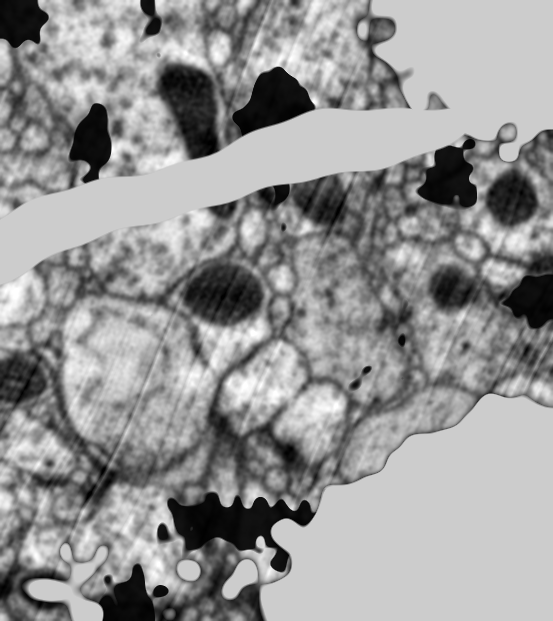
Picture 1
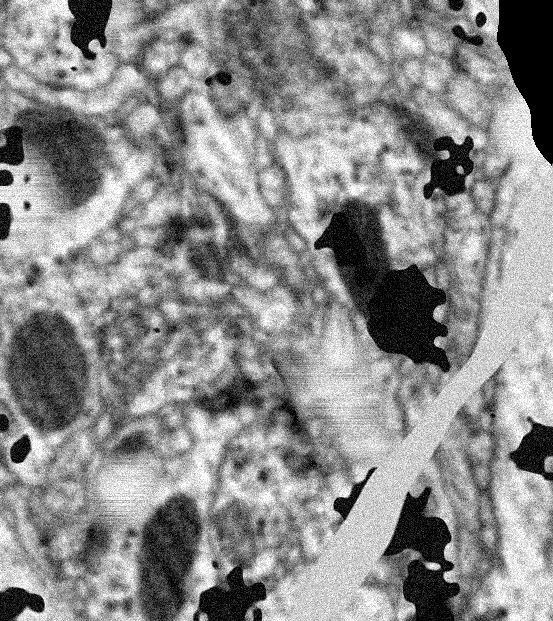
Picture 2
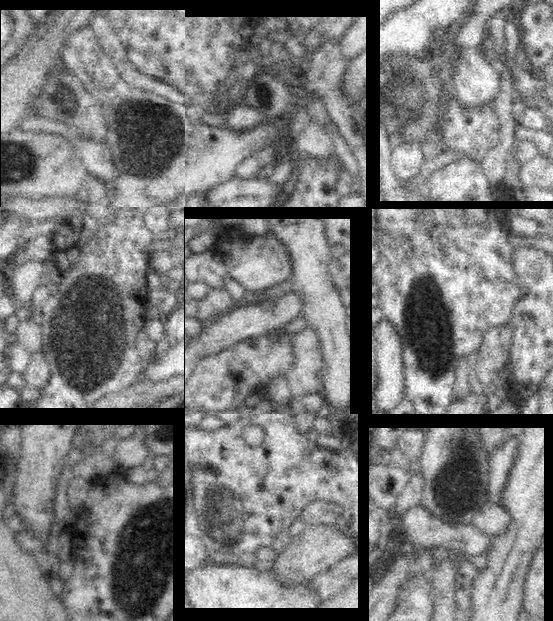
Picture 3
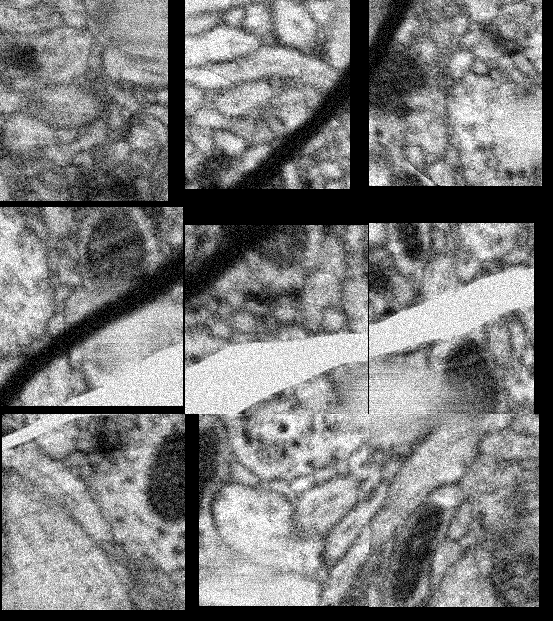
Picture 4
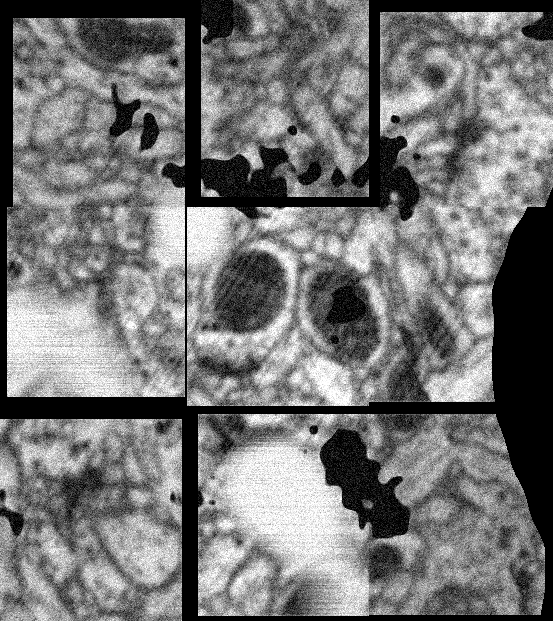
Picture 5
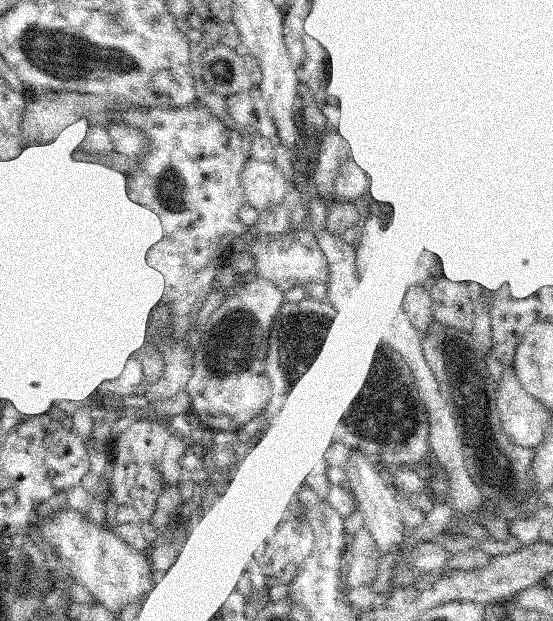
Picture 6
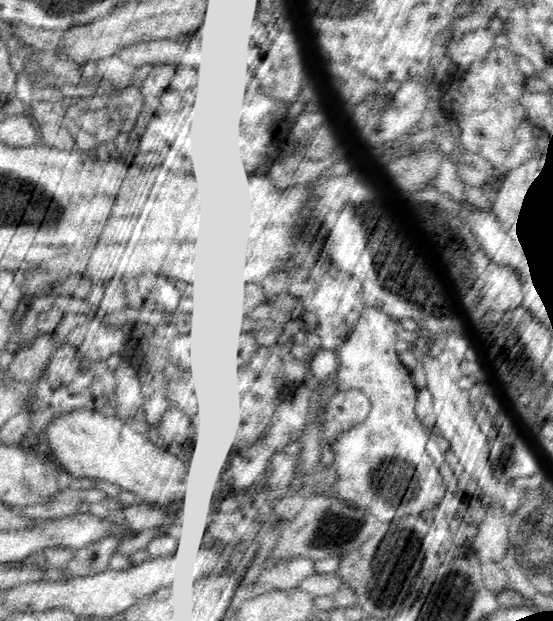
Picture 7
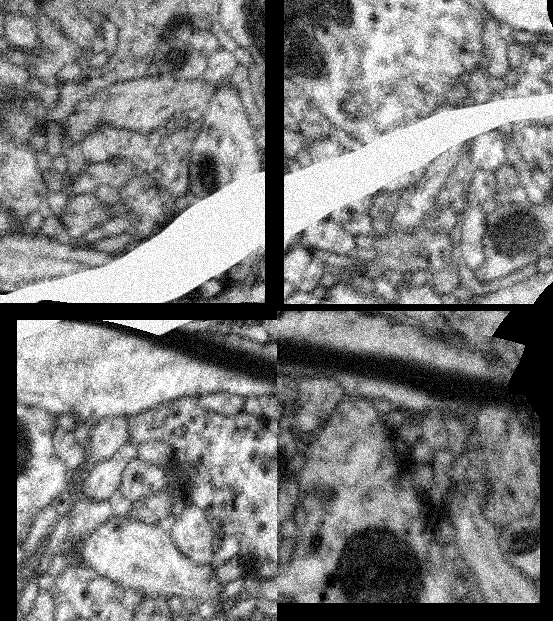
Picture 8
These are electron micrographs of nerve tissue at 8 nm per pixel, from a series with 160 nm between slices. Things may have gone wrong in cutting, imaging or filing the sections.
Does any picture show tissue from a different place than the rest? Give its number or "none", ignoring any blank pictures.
1

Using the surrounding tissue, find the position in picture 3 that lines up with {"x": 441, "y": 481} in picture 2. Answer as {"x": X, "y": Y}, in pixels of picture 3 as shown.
{"x": 424, "y": 544}

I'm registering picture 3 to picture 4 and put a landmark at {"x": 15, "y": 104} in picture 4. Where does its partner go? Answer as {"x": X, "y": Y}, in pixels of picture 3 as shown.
{"x": 21, "y": 206}

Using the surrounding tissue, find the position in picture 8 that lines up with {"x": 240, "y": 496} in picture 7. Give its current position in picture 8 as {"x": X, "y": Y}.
{"x": 268, "y": 611}

